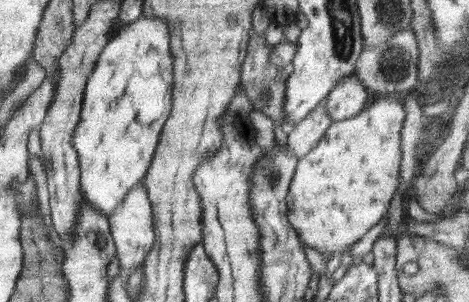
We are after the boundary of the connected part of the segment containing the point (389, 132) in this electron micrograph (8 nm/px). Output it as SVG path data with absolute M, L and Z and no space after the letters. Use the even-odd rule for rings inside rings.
M377 95L357 116L331 123L331 126L325 131L323 138L317 143L317 146L309 154L299 158L288 190L287 218L298 236L301 236L301 242L303 242L301 244L313 247L321 252L321 254L323 252L328 252L330 255L340 253L342 250L350 248L355 242L359 242L366 232L369 232L383 216L388 214L389 205L391 204L391 200L393 200L393 196L395 196L395 190L401 187L399 164L402 153L401 129L403 128L405 117L406 109L403 104L399 103L398 98Z

